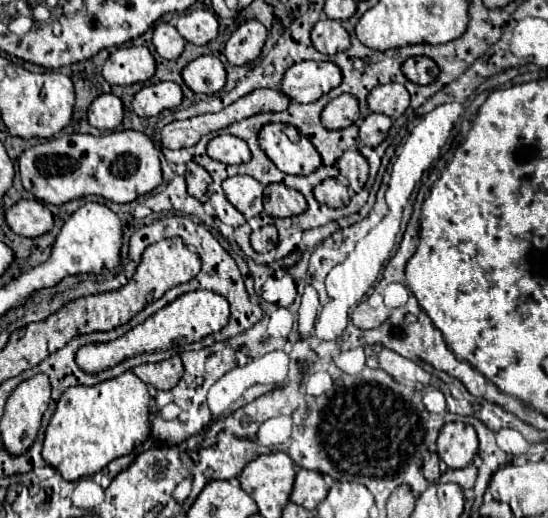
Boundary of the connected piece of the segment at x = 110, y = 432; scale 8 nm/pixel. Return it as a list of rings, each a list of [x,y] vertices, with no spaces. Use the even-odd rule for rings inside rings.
[[[132,373],[102,381],[100,385],[74,385],[66,389],[48,423],[42,457],[66,481],[90,477],[104,469],[112,459],[126,455],[150,433],[150,395],[146,385]]]

